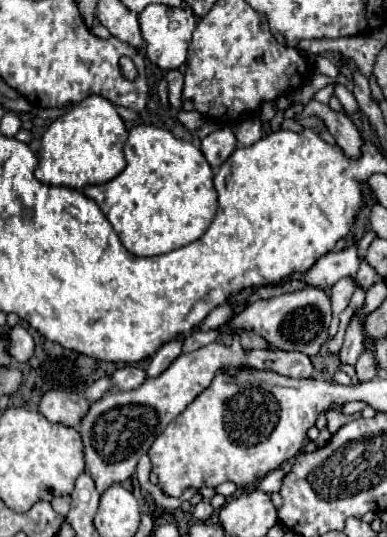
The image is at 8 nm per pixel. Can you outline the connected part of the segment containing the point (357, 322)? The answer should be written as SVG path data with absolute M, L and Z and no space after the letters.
M352 318L346 334L344 334L344 342L342 342L342 350L340 350L340 360L346 364L356 364L358 356L364 350L364 330L362 330L362 318Z

